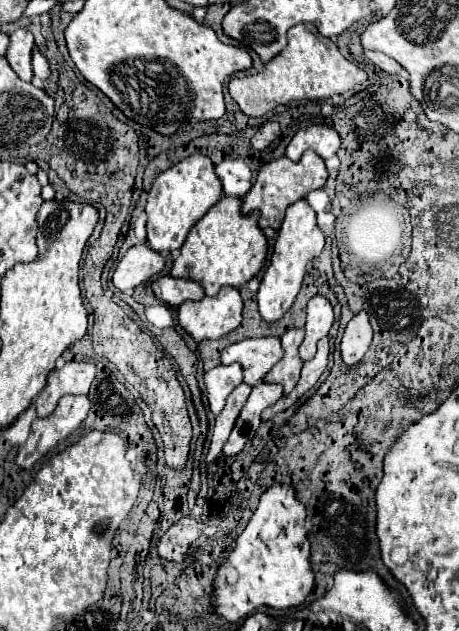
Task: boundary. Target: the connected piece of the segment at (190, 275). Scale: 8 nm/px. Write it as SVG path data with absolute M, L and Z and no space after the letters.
M224 195L198 223L190 229L186 243L180 249L180 257L174 261L170 275L182 279L194 279L202 283L206 295L216 295L220 287L240 287L258 275L266 263L268 241L258 225L258 211L242 213L242 199Z

